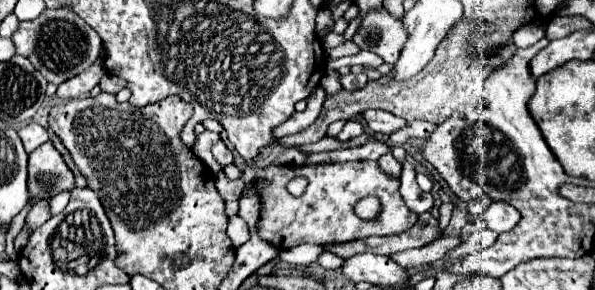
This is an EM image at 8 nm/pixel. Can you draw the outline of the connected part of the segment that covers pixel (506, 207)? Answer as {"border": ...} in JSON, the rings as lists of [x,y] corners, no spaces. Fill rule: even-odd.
{"border":[[[498,200],[498,202],[492,202],[492,204],[490,204],[488,212],[484,214],[484,220],[486,220],[488,228],[492,228],[494,232],[502,234],[502,232],[512,230],[512,228],[518,224],[520,212],[518,212],[514,206]]]}

